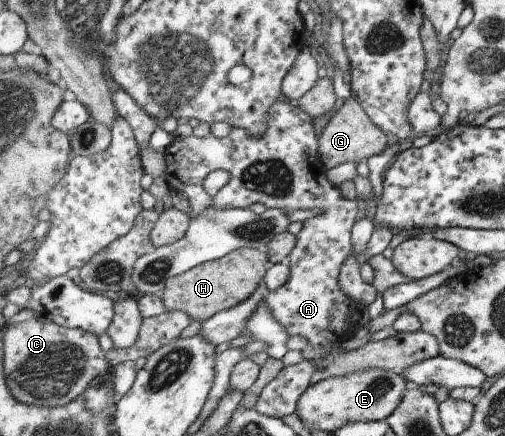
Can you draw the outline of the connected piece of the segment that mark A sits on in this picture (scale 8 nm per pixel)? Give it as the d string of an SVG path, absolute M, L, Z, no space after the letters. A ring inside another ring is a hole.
M282 100L273 104L267 132L261 137L255 137L248 129L238 127L233 128L230 136L222 138L213 134L207 137L194 135L177 137L164 152L166 162L164 176L169 180L172 188L188 200L194 214L210 207L211 198L204 188L204 180L214 170L226 170L229 173L229 181L212 197L212 207L248 208L259 202L270 209L291 211L318 208L321 210L319 215L303 222L303 228L297 235L296 246L287 260L291 268L289 281L278 290L269 290L264 303L271 309L273 318L287 328L290 336L303 336L308 346L333 348L346 339L347 332L355 326L352 322L352 314L364 305L358 304L356 299L343 291L340 283L341 268L354 250L352 226L361 217L362 207L357 200L346 200L338 185L329 179L328 170L320 160L317 125L300 105L294 106L290 101Z

